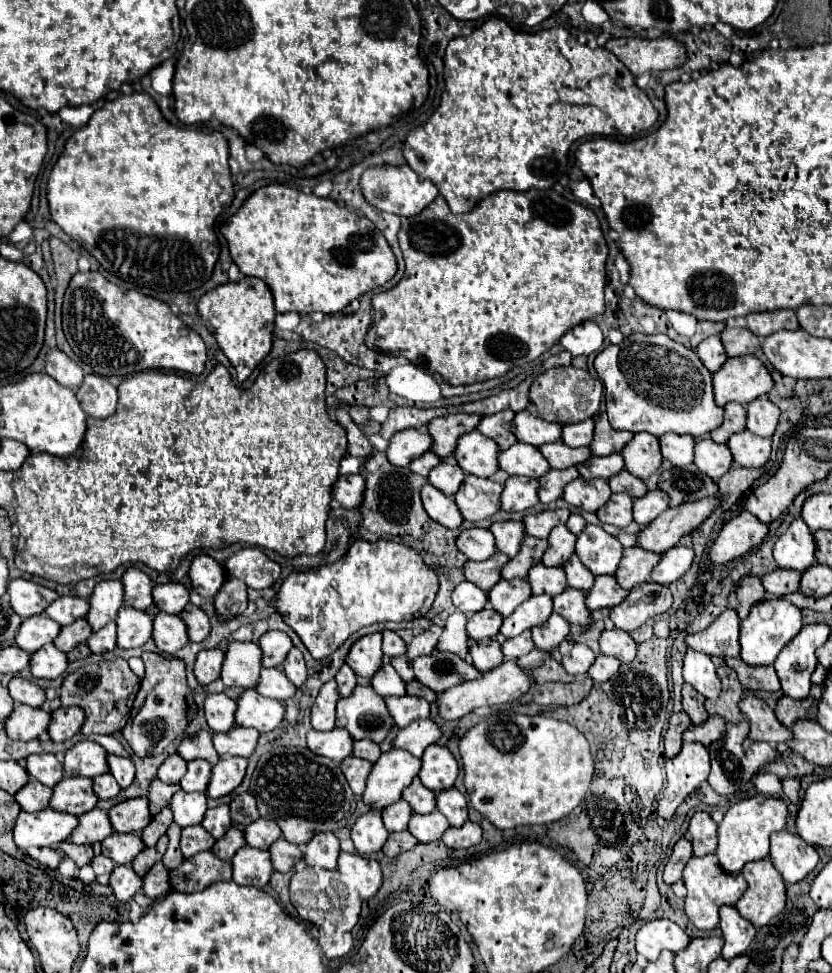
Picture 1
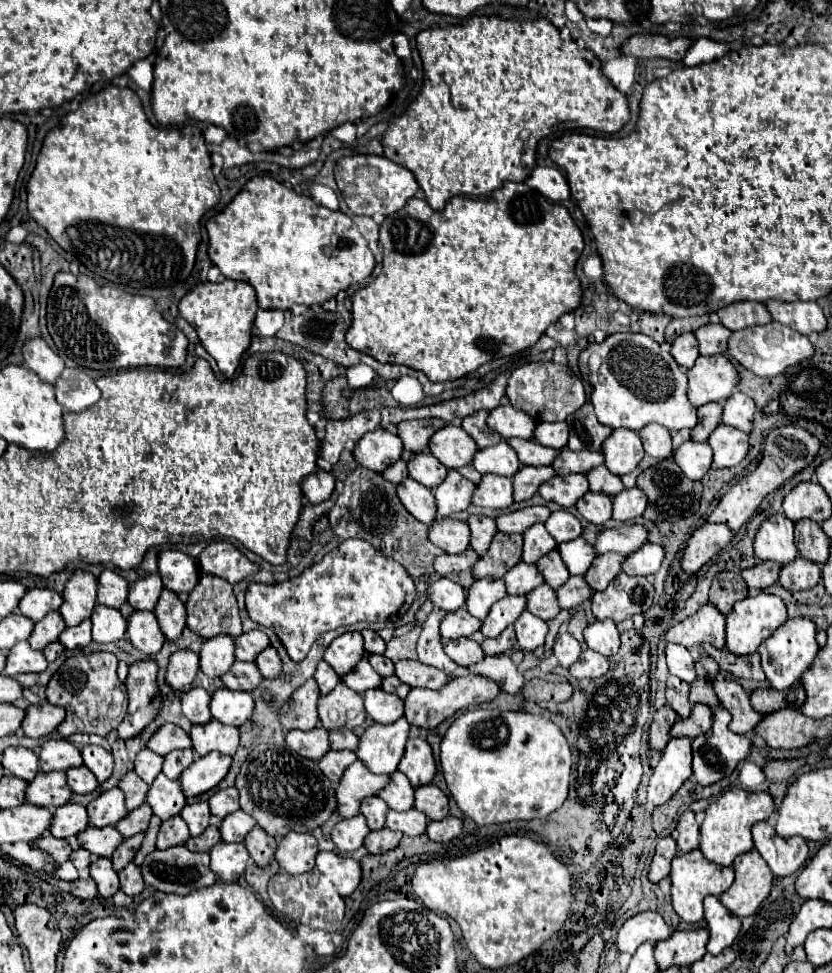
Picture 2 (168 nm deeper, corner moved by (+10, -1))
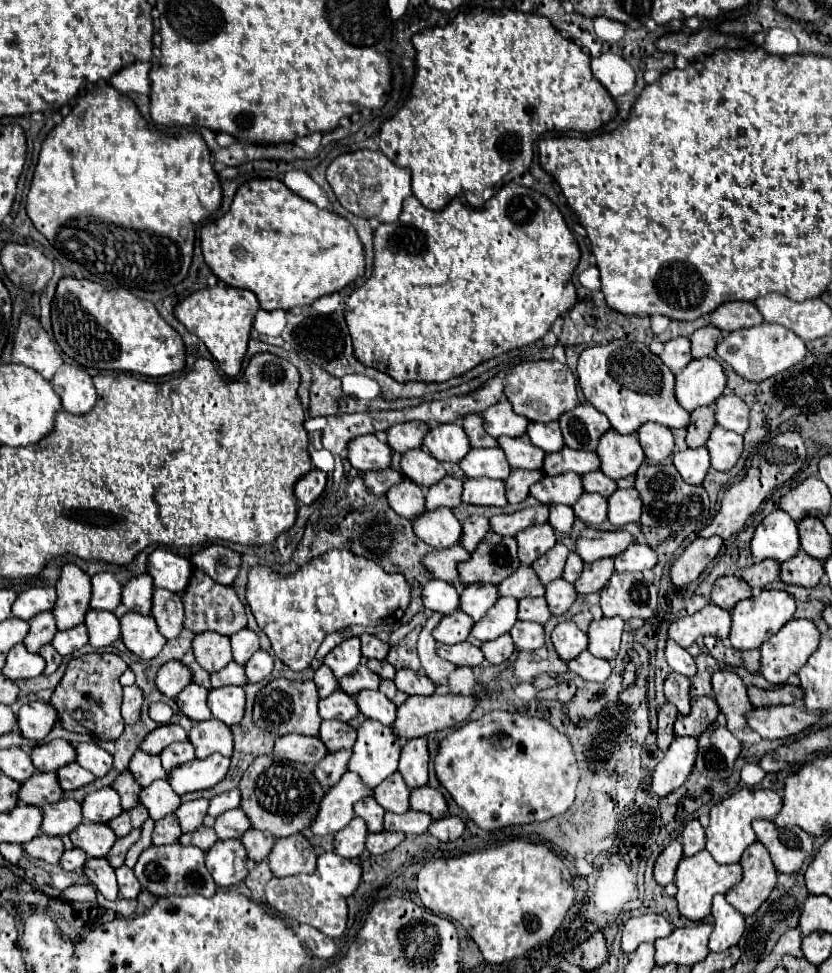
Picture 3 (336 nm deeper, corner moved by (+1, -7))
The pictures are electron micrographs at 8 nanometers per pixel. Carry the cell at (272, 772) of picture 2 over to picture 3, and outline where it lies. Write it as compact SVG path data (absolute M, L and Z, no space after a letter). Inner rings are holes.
M260 755L248 771L244 771L238 785L242 791L242 811L250 817L252 827L270 831L276 839L306 831L318 815L326 789L314 777L314 769L304 763L280 759L276 755Z

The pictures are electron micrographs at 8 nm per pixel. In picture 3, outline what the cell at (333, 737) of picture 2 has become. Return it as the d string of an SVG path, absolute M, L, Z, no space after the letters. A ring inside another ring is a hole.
M322 721L320 739L328 747L328 751L352 749L356 743L356 731L348 723L340 721Z

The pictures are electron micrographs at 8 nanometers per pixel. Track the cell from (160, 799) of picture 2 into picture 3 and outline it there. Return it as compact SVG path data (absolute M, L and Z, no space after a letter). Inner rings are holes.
M166 779L156 781L150 787L144 787L140 793L140 801L150 811L150 817L154 821L160 821L166 815L172 815L182 805L182 799L172 791Z

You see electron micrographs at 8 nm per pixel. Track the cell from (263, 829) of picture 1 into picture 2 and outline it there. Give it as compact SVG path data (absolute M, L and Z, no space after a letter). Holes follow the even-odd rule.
M237 809L237 813L229 813L227 817L223 817L219 831L225 843L235 843L235 841L243 841L253 827L255 827L255 819L245 811Z

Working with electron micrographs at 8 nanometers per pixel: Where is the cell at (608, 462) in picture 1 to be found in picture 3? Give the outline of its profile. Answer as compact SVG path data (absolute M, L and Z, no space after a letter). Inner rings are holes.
M564 447L558 453L548 453L544 459L544 471L552 477L568 473L568 471L584 475L596 469L600 469L600 457L596 453L576 451L570 447Z

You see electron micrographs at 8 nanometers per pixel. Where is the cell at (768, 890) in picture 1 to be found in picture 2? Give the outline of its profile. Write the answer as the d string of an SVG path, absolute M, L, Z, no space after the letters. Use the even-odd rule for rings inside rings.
M757 849L741 853L733 869L735 881L719 899L737 917L753 915L771 891L773 873Z

